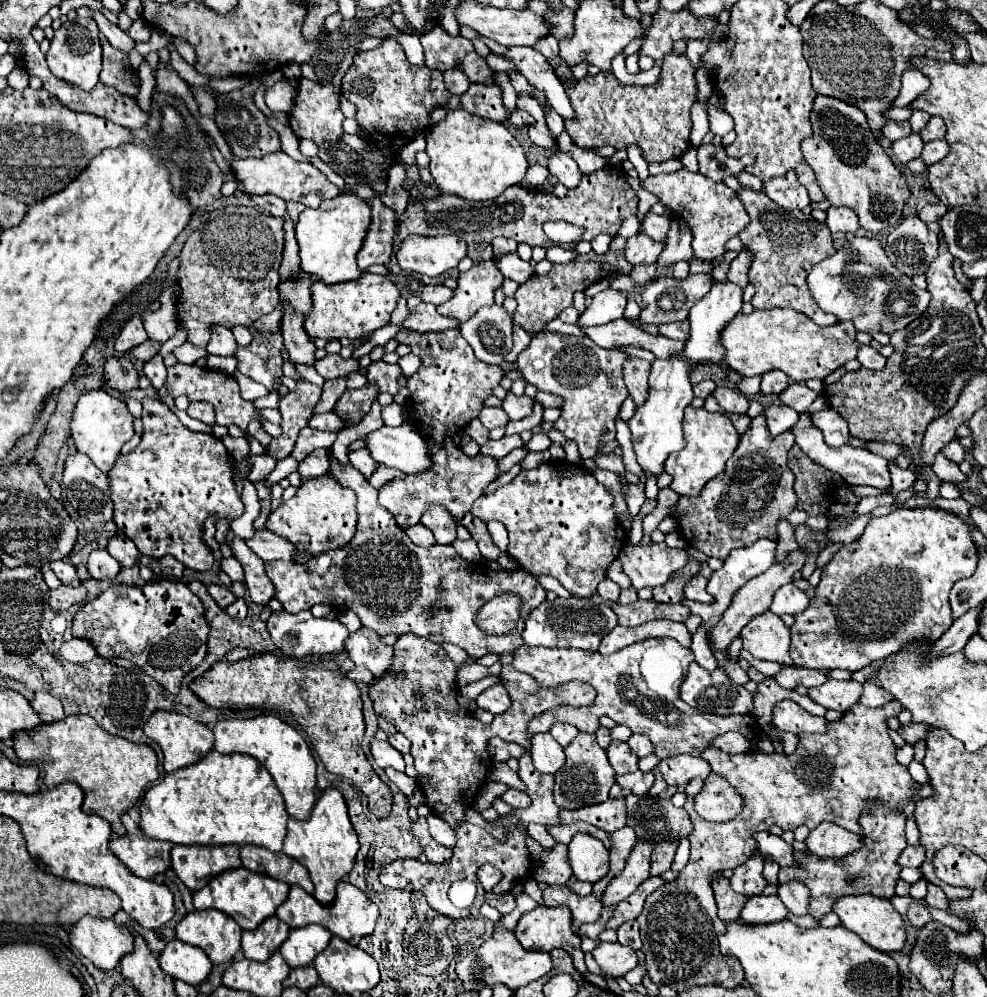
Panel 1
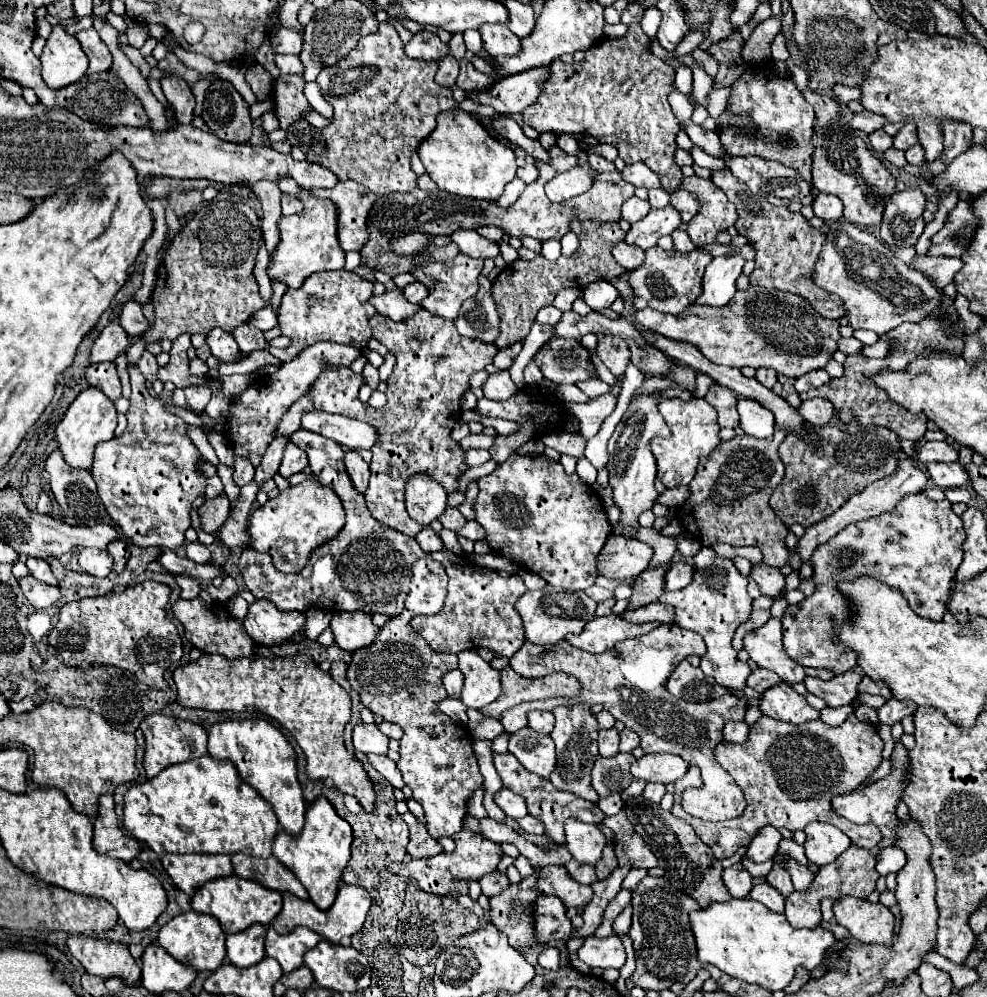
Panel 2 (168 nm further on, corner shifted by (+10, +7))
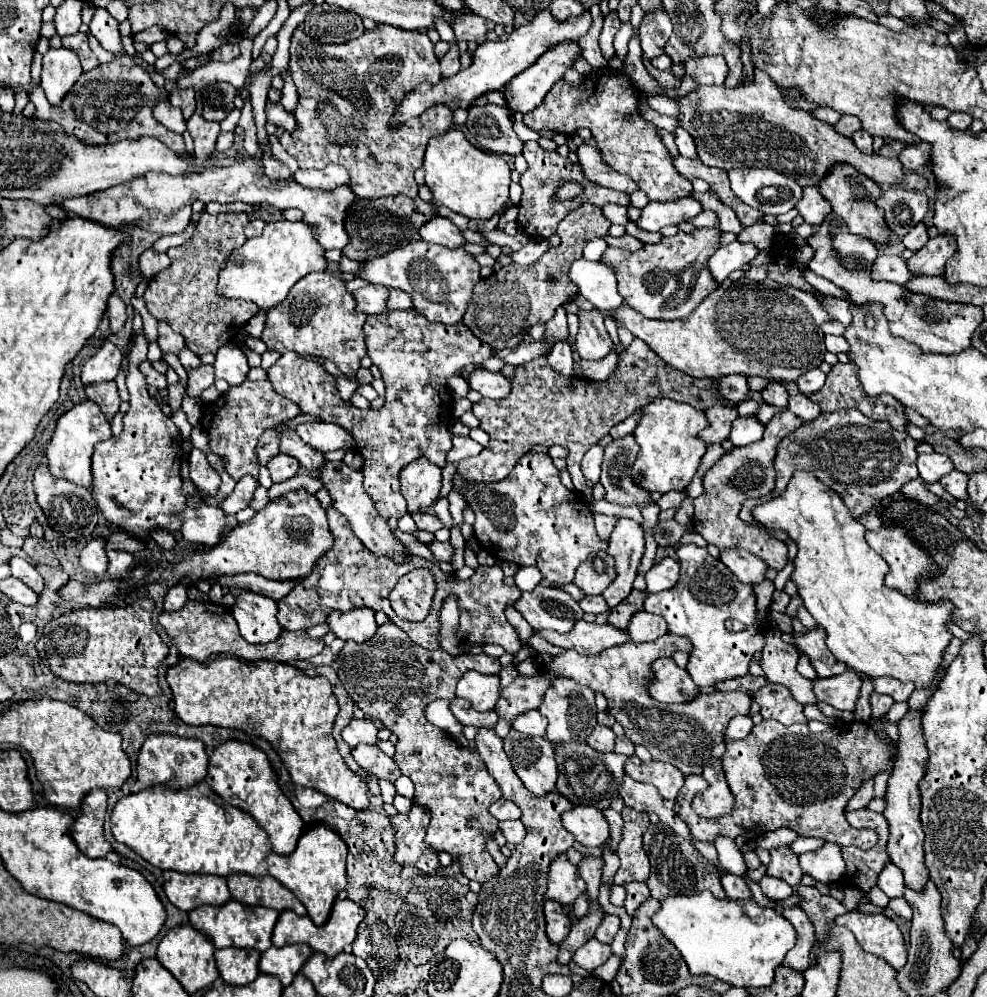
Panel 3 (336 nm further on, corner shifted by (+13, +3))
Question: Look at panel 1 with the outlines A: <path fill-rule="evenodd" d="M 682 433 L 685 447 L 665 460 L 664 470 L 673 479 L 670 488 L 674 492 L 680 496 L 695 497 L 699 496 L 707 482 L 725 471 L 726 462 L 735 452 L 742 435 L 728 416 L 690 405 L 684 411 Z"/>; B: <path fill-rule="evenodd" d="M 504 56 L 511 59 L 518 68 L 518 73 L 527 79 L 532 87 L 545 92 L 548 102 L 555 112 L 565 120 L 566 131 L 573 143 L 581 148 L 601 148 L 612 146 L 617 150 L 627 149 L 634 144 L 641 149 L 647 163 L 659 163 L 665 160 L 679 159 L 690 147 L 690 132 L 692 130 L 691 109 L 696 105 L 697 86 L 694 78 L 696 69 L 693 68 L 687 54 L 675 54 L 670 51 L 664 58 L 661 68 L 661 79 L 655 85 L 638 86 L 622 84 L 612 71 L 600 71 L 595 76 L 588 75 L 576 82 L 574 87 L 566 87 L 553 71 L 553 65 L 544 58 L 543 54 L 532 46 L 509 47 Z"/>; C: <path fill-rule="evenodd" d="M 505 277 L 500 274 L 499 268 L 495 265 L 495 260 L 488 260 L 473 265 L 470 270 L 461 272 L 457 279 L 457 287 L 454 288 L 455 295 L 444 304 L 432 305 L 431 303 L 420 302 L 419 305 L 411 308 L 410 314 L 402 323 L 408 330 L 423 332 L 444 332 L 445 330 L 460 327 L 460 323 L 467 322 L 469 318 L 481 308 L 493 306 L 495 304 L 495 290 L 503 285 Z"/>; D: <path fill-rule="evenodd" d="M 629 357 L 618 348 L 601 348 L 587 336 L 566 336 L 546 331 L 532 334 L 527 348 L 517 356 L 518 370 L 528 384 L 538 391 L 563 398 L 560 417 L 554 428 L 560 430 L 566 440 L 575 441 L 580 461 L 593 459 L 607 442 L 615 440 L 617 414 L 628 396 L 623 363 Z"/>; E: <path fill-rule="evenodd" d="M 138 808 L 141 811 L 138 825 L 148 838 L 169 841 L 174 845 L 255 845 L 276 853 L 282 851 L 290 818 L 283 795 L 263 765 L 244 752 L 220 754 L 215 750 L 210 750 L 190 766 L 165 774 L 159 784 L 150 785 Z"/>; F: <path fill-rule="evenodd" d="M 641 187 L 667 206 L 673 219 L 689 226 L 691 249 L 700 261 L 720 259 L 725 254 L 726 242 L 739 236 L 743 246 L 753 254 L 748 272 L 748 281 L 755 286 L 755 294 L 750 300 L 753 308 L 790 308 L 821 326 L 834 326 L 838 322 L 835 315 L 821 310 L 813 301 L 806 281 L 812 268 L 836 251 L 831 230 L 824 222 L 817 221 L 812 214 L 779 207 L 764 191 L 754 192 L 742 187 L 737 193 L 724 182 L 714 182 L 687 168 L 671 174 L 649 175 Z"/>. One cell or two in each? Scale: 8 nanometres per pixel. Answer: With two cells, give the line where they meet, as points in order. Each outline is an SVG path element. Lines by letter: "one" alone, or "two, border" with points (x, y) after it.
A: one
B: two, border (566, 87), (566, 94), (575, 114), (573, 118), (565, 121)
C: two, border (436, 305), (435, 307), (440, 313), (454, 317), (460, 322)
D: one
E: one
F: two, border (738, 193), (737, 195), (750, 219), (748, 224), (736, 235)

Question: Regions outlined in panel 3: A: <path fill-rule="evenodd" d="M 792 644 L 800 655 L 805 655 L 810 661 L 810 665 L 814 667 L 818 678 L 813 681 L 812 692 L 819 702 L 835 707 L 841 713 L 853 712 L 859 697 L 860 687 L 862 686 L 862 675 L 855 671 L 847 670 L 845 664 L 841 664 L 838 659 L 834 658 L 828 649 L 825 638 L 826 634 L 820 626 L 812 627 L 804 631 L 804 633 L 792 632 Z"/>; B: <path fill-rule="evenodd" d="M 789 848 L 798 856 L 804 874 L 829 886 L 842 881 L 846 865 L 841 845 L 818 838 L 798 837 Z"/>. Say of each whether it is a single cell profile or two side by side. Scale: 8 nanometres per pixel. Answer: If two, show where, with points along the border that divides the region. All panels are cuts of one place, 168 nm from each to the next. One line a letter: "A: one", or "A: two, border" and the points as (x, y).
A: two, border (847, 670), (833, 676), (818, 678)
B: two, border (823, 843), (814, 850), (807, 850), (798, 856)

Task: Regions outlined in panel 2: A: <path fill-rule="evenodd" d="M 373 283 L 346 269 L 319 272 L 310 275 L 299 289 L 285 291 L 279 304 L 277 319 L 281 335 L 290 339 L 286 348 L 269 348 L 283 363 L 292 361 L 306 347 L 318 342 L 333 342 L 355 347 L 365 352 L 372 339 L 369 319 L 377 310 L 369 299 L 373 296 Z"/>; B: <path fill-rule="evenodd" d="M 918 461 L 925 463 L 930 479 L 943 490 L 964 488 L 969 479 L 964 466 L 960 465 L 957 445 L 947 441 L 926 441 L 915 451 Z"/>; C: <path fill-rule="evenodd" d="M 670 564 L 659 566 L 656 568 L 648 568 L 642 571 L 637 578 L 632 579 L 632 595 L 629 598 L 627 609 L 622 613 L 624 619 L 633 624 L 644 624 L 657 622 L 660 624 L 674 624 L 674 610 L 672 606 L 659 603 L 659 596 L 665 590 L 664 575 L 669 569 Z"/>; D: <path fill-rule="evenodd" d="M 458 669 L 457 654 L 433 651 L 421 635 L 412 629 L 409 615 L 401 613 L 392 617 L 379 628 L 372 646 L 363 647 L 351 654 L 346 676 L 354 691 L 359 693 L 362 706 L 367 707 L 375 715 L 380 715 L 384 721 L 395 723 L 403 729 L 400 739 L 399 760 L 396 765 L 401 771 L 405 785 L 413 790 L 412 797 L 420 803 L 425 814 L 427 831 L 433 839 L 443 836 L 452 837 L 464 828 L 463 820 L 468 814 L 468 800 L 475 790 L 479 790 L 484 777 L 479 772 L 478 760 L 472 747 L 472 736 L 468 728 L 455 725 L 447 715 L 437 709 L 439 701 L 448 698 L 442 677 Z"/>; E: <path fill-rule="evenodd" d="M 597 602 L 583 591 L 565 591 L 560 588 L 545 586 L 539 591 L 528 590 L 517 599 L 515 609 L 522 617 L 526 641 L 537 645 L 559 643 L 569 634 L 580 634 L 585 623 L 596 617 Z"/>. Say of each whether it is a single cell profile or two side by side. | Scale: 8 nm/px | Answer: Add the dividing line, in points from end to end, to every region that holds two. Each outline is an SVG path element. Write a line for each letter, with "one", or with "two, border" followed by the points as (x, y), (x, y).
A: one
B: two, border (957, 462), (929, 462), (926, 464)
C: two, border (657, 600), (641, 606), (626, 610)
D: one
E: one

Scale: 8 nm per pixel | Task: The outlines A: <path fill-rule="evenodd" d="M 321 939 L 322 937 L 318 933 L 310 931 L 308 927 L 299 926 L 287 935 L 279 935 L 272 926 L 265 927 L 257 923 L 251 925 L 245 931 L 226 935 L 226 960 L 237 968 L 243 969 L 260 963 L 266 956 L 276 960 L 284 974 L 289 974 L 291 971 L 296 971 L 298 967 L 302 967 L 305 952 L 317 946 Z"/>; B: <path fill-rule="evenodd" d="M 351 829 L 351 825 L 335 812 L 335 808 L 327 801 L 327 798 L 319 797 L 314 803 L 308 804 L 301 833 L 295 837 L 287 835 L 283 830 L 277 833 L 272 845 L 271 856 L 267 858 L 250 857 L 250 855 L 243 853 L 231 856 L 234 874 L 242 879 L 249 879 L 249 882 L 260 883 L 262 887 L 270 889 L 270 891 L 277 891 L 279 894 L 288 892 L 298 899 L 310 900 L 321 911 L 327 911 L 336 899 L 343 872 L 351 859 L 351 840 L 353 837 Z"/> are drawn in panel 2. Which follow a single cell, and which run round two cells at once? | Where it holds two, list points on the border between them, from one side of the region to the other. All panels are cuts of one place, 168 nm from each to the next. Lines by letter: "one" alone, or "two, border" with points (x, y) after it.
A: two, border (268, 927), (264, 934), (264, 953), (266, 955)
B: two, border (272, 853), (300, 882), (306, 891), (308, 899)

